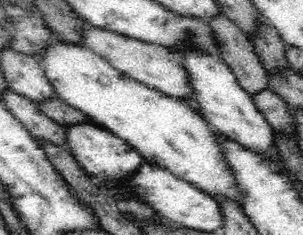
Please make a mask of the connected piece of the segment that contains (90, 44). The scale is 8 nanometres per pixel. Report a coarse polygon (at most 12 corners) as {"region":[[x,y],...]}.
{"region":[[86,25],[85,46],[171,98],[194,99],[178,52]]}

